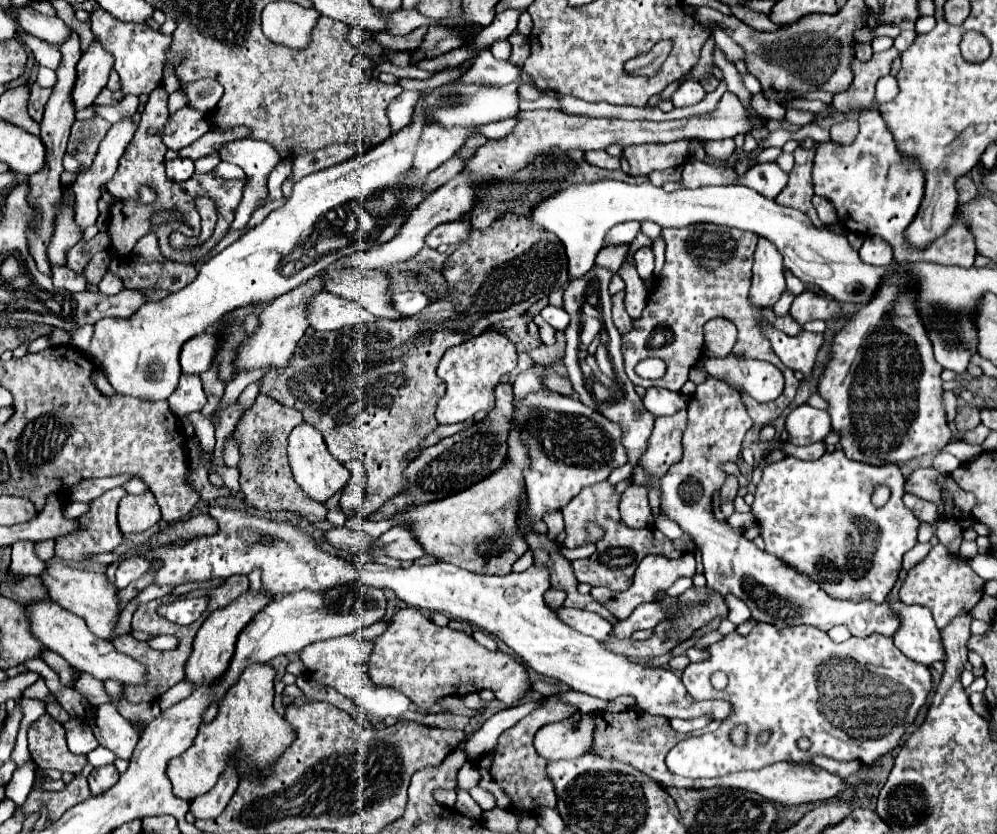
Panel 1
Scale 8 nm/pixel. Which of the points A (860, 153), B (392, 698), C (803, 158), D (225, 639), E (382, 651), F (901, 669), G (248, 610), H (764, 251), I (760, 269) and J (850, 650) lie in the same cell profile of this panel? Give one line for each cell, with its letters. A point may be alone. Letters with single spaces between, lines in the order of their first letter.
A
B
C
D G
E
F J
H I

